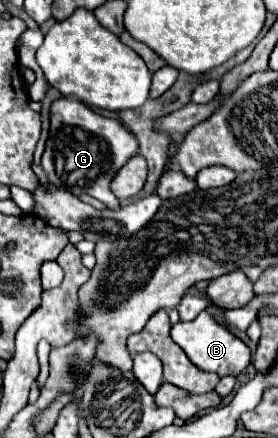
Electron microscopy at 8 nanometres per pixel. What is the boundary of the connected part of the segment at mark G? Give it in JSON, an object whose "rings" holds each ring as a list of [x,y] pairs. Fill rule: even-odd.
{"rings":[[[63,97],[51,105],[51,133],[41,159],[41,167],[53,185],[63,187],[75,195],[91,195],[105,203],[109,209],[117,209],[119,199],[111,193],[109,183],[113,175],[139,151],[139,143],[131,131],[127,131],[117,119],[107,119],[93,113],[81,101]]]}

